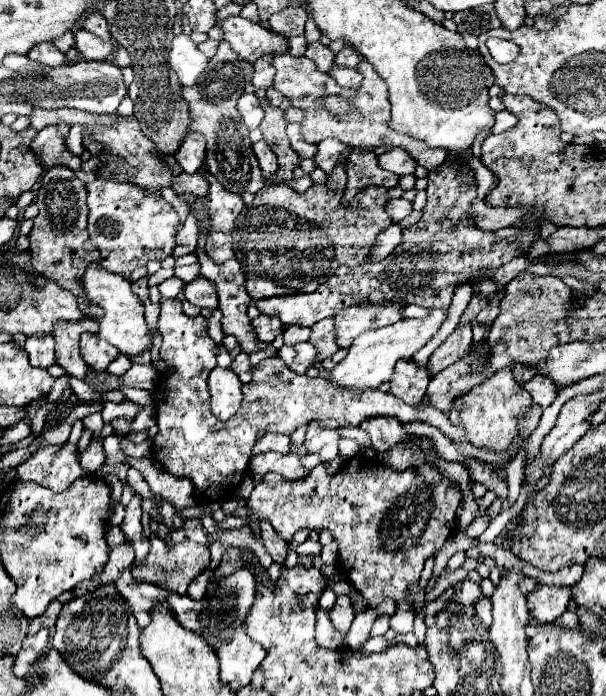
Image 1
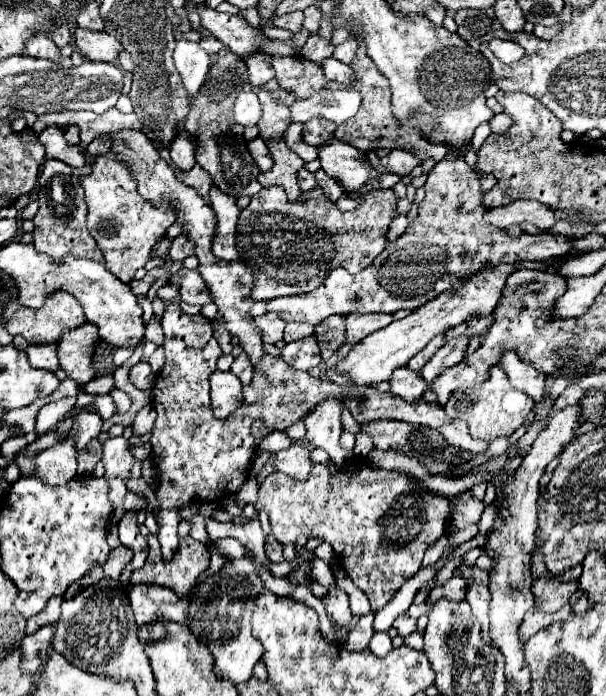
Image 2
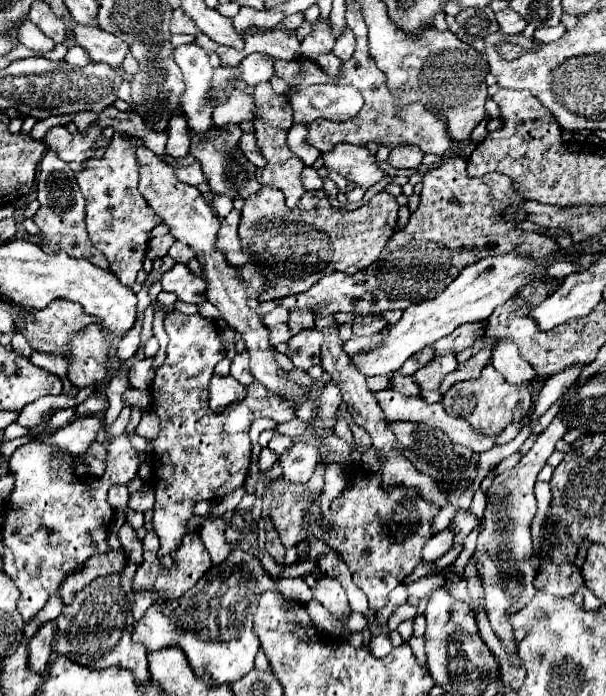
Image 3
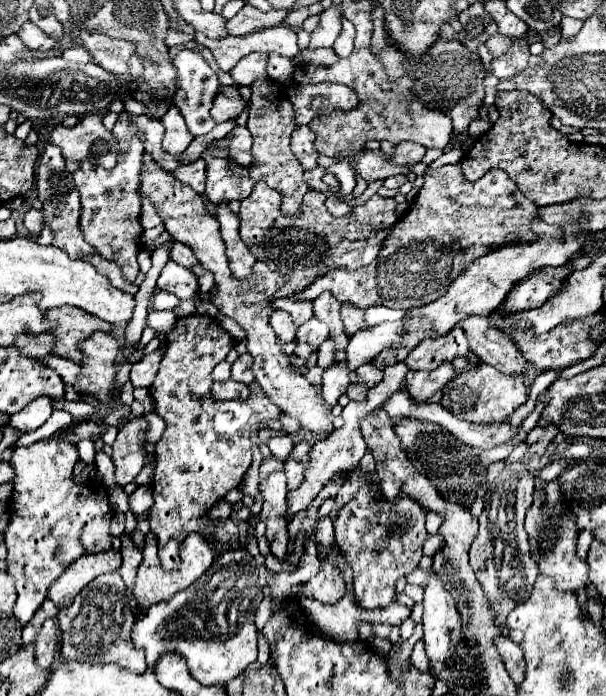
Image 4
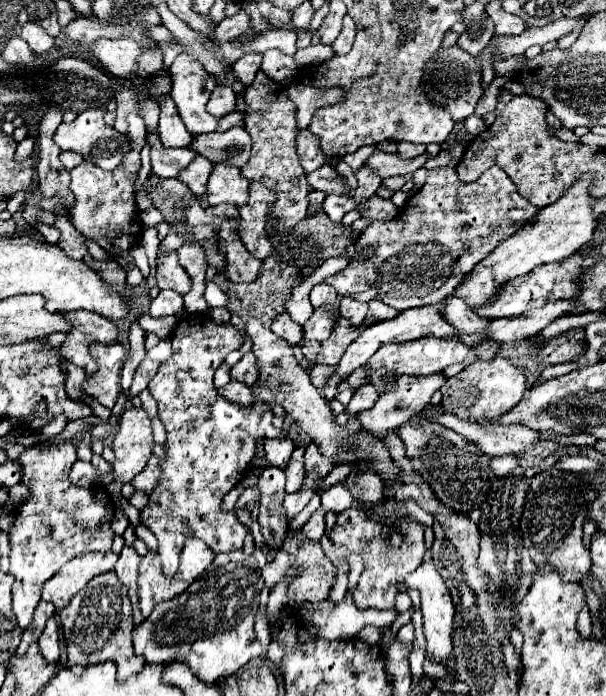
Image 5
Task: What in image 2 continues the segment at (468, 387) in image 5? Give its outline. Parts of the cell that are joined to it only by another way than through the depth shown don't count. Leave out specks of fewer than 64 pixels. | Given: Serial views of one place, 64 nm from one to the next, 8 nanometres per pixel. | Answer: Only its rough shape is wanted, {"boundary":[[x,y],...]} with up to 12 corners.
{"boundary":[[504,370],[472,396],[452,394],[448,418],[492,442],[526,420],[534,400]]}

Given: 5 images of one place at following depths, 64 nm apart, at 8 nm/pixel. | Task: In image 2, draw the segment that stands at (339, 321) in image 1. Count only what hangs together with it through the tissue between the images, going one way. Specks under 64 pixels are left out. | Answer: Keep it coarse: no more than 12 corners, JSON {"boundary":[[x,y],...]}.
{"boundary":[[385,313],[346,316],[346,342],[360,342],[392,320]]}

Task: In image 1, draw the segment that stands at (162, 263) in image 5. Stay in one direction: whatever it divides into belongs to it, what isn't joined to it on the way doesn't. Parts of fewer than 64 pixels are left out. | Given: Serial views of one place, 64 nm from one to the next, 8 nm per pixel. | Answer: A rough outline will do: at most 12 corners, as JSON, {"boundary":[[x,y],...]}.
{"boundary":[[204,278],[184,286],[184,298],[200,308],[218,308],[216,290]]}

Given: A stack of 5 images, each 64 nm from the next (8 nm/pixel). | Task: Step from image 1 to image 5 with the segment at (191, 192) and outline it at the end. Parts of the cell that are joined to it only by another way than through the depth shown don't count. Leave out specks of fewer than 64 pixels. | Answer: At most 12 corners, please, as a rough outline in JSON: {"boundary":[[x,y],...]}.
{"boundary":[[196,156],[180,172],[180,180],[196,192],[206,194],[212,164]]}

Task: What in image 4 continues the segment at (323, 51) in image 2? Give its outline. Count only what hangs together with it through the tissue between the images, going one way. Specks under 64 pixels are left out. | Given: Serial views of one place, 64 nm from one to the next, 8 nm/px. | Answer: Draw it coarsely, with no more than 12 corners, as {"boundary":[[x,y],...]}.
{"boundary":[[342,8],[320,14],[308,48],[332,46],[342,30]]}

